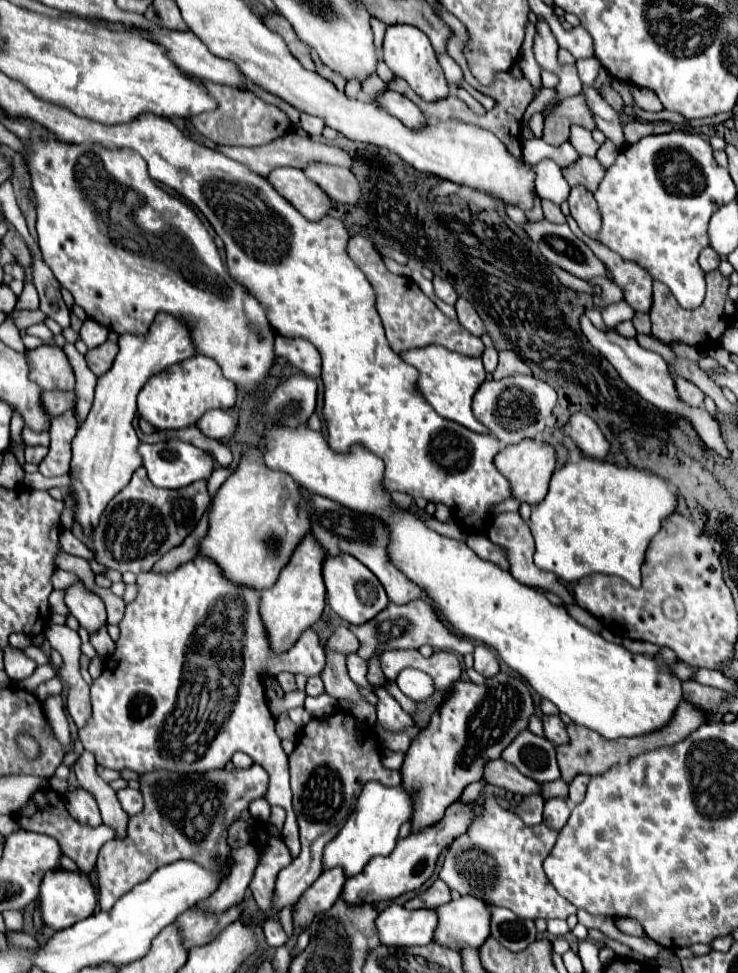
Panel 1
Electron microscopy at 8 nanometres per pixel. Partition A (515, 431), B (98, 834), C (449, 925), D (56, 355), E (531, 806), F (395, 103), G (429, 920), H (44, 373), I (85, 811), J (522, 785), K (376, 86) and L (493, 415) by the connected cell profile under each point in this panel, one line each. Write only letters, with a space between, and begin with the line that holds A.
A L
B
C
D H
E
F
G
I
J
K

